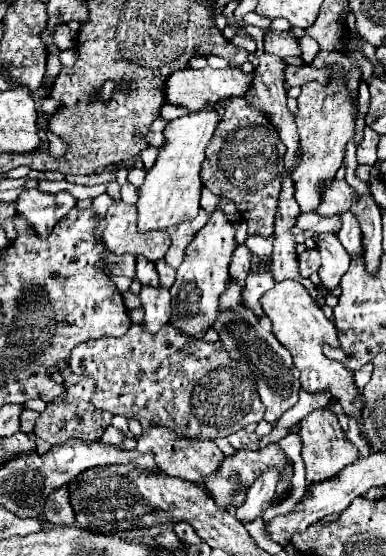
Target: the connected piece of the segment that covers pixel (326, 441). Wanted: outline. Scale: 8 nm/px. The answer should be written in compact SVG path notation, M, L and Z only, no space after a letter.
M318 408L310 412L306 418L300 420L300 438L302 438L302 460L306 464L306 480L308 482L322 482L326 478L336 476L344 466L354 462L356 456L356 446L346 442L344 432L338 424L338 416L328 408Z

